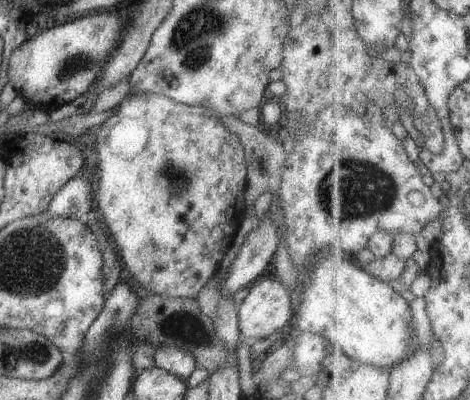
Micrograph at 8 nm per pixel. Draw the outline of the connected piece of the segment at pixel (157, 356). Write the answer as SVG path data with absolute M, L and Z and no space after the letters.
M159 346L153 351L153 361L158 368L186 380L194 368L195 358L177 346Z

